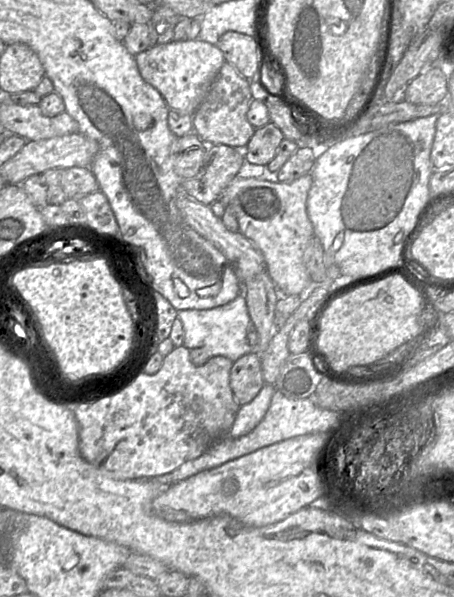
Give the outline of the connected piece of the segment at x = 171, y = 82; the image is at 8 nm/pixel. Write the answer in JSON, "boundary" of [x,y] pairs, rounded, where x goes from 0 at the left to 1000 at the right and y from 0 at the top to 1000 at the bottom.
{"boundary":[[[441,65],[379,67],[328,79],[295,94],[313,131],[344,147],[370,179],[396,191],[427,193],[460,154],[487,112],[498,104],[478,75]]]}

